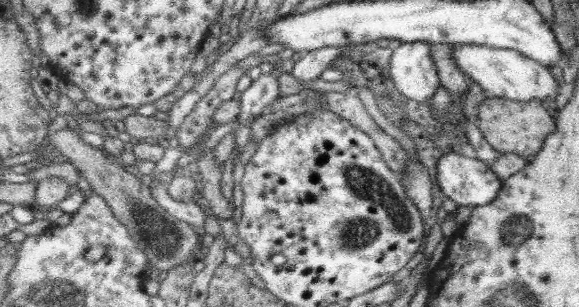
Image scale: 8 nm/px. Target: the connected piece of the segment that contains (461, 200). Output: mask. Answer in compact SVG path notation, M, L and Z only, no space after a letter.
M454 152L437 160L437 181L444 198L471 208L491 203L501 188L489 165Z

